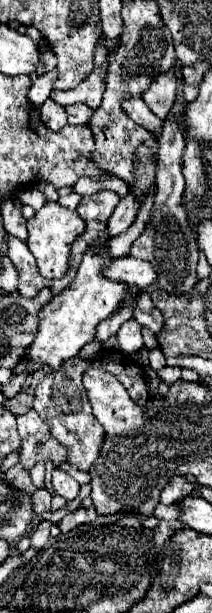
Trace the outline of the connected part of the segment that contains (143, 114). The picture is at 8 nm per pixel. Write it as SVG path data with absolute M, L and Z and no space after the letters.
M127 98L123 100L123 110L127 112L127 116L137 122L139 126L147 128L149 132L153 134L161 134L161 128L163 128L163 120L157 118L149 108L147 104L143 102L143 98Z

